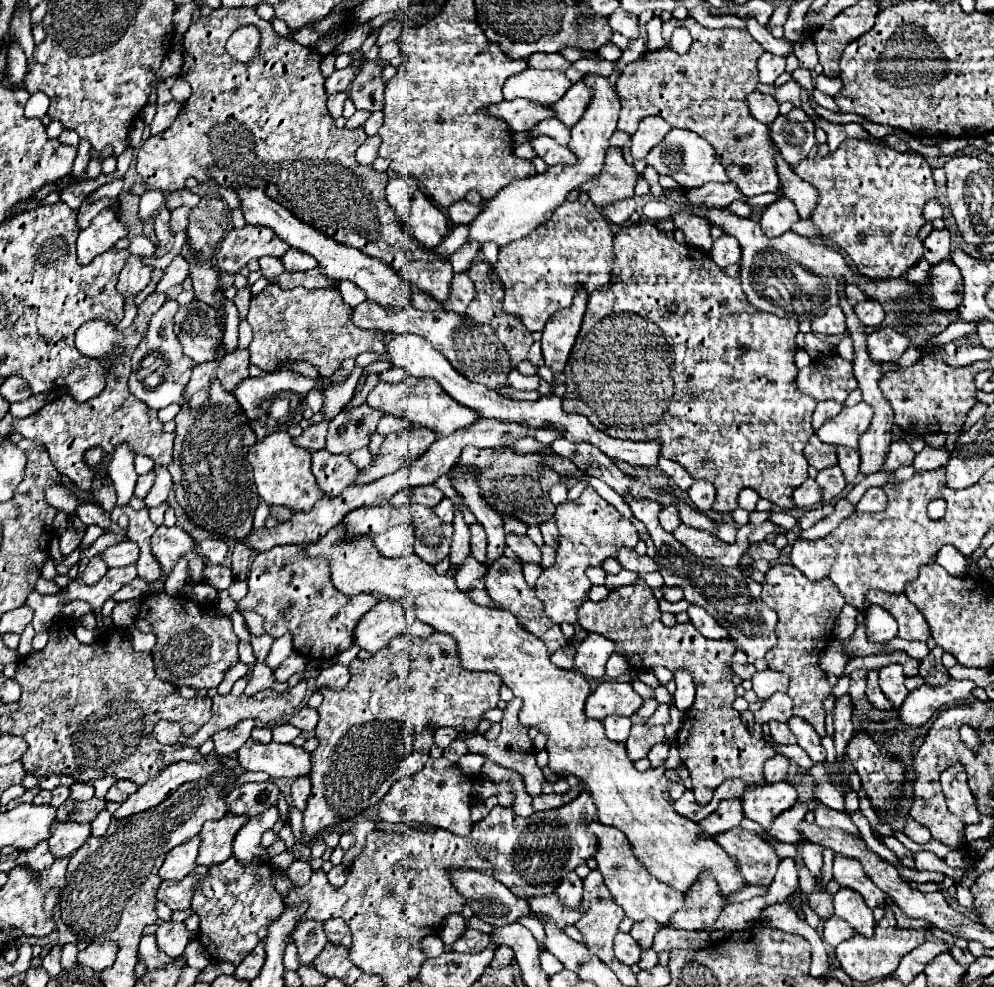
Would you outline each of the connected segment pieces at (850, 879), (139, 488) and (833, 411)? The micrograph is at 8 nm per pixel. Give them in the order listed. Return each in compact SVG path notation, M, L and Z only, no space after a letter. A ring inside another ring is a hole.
M836 855L832 873L834 873L834 879L840 883L840 887L858 891L870 909L876 905L882 905L884 901L888 901L892 905L892 901L880 889L876 889L876 885L872 885L872 879L864 873L862 865L856 859Z
M148 471L146 475L140 475L140 477L138 477L138 481L136 481L134 495L136 495L136 497L140 497L140 499L144 499L152 485L154 485L154 471Z
M820 401L820 403L816 405L814 417L812 417L812 427L814 427L814 431L818 431L818 429L824 425L824 421L836 417L842 407L844 407L844 405L836 405L836 401Z

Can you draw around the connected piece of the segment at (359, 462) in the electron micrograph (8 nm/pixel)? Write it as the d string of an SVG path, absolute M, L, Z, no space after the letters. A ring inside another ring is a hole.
M364 447L364 449L358 449L356 453L350 453L348 455L350 457L350 461L360 469L360 471L366 471L366 469L370 469L370 465L372 465L372 459L370 459L370 451Z

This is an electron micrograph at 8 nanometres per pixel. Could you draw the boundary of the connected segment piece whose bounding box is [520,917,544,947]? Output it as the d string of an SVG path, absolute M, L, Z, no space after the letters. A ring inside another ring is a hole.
M522 917L522 921L520 921L526 929L530 929L532 931L532 935L534 935L534 939L538 941L538 945L540 947L544 947L544 925L540 923L540 921L536 921L536 919L532 919L532 921L528 921L528 917Z

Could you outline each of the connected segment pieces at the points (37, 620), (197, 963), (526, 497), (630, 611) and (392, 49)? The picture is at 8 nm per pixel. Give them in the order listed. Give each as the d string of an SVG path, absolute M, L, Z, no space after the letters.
M32 591L26 599L26 605L30 609L34 609L34 619L32 619L32 627L36 631L46 631L54 619L60 615L64 599L60 599L58 595L42 595L38 591Z
M196 939L186 947L184 955L186 955L186 963L188 963L190 967L196 967L196 969L204 969L204 967L210 963L208 955L204 953L202 945L200 945Z
M468 445L458 463L462 467L476 467L476 483L482 499L502 517L514 517L526 527L540 527L554 517L556 507L550 501L548 491L560 481L560 475L542 457L520 457L504 447L478 449Z
M638 577L636 583L632 585L624 585L624 587L616 587L610 591L610 595L604 601L584 601L584 605L580 607L578 613L578 623L582 625L582 629L586 631L594 631L594 633L602 633L608 639L612 639L616 643L616 653L620 657L624 657L624 661L636 669L636 671L650 671L656 665L662 665L666 669L670 669L672 673L678 669L684 669L692 675L694 679L694 687L696 687L696 699L694 705L686 711L684 715L684 723L678 731L678 753L680 753L680 761L682 765L690 771L692 777L692 791L696 795L696 801L700 805L710 803L712 799L712 791L724 781L724 779L742 779L746 783L760 783L764 779L764 761L774 757L774 749L768 747L762 739L756 739L748 727L742 723L740 713L732 707L732 701L736 697L736 687L730 679L720 679L716 681L716 673L730 673L726 667L730 665L730 657L736 651L736 645L732 639L708 639L704 635L700 635L700 631L696 631L696 627L692 623L684 623L684 625L674 625L674 627L666 627L660 621L660 607L658 607L658 599L654 597L652 589L644 583L642 577Z
M398 41L380 47L380 61L382 61L382 63L386 63L386 61L398 57L398 55L400 55L400 43L398 43Z

